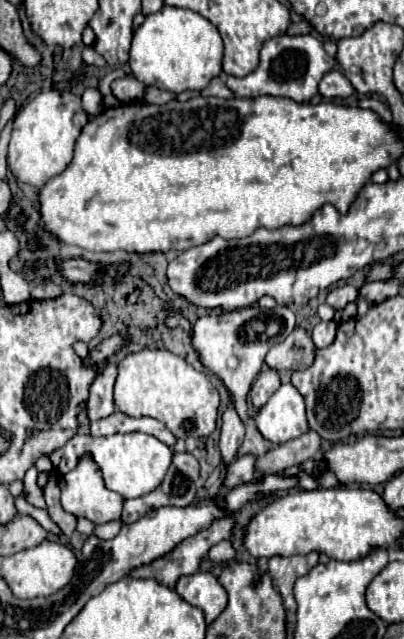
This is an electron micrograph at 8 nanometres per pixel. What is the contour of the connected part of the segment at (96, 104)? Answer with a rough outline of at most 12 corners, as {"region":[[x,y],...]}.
{"region":[[88,88],[82,94],[84,110],[90,116],[100,112],[100,92]]}

